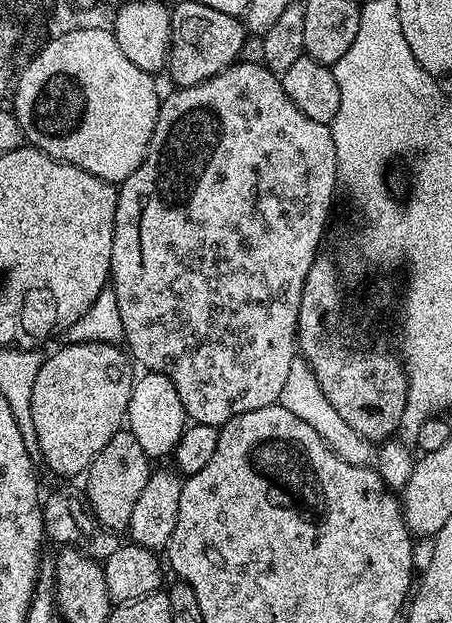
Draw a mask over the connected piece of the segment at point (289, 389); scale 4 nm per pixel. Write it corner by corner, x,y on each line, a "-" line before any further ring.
296,360
292,364
292,368
288,372
288,380
284,380
284,392
280,404
284,408
288,408
288,412
300,416
300,420
304,420
304,424
316,428
316,436
324,439
328,448
332,448
332,452
336,452
336,456
340,456
340,460
353,466
365,464
377,470
379,476
391,488
405,486
415,463
415,459
410,458
409,448
401,446
398,440
387,440
377,446
375,443
364,440
364,436
360,436
360,432
352,432
352,428
348,428
348,424
344,424
340,412
336,412
336,408
332,408
332,404
328,404
328,396
324,396
320,384
316,384
316,376
305,360

